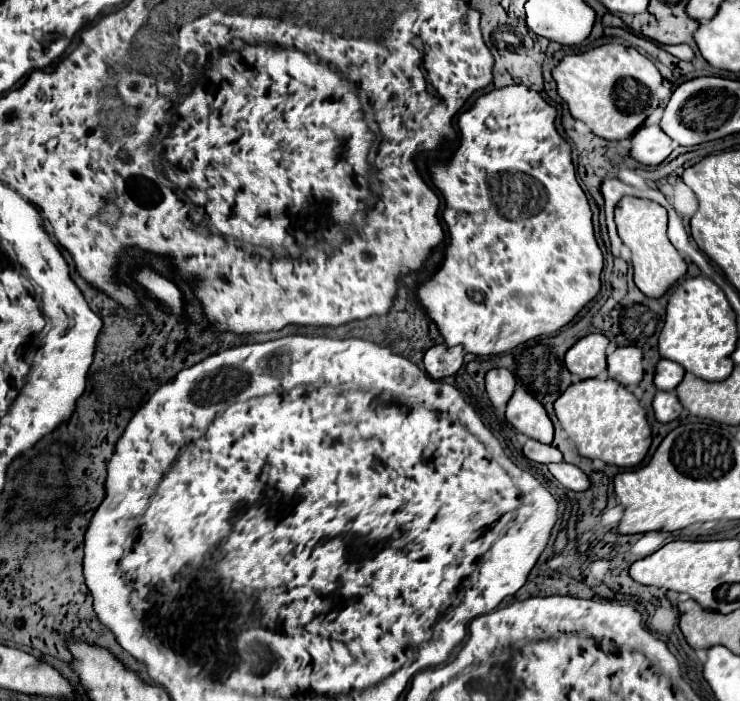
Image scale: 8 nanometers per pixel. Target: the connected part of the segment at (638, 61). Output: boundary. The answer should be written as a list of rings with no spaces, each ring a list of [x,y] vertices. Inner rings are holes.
[[[608,43],[584,53],[564,55],[552,69],[552,77],[572,117],[584,121],[594,135],[608,141],[632,137],[644,119],[658,107],[656,89],[662,83],[662,75],[656,65],[634,47]]]

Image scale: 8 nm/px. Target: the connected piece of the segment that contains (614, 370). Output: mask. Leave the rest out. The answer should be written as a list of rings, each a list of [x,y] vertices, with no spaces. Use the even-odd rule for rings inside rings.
[[[618,347],[608,355],[608,375],[624,387],[636,387],[642,381],[642,349],[640,347]]]

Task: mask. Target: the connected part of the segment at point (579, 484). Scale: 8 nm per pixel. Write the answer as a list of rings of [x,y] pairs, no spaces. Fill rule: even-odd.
[[[562,461],[562,463],[548,465],[548,469],[570,491],[586,491],[590,487],[590,479],[576,465]]]

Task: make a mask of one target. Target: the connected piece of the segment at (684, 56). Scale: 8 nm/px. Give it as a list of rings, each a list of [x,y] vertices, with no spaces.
[[[661,45],[661,48],[668,53],[672,53],[674,57],[682,59],[682,61],[690,61],[694,57],[692,47],[688,47],[688,45]]]

